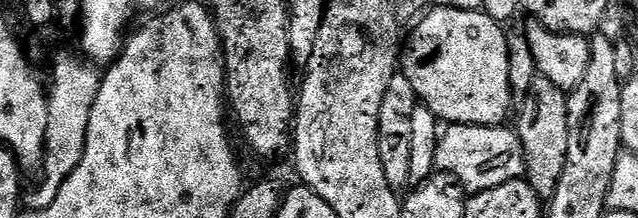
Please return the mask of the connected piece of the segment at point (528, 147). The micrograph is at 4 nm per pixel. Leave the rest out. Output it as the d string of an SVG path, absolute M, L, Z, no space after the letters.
M536 78L531 89L523 96L521 116L515 122L517 136L525 150L524 178L531 189L542 201L552 199L559 185L559 177L563 177L563 165L567 165L567 137L569 136L569 114L567 105L569 97L551 81Z

